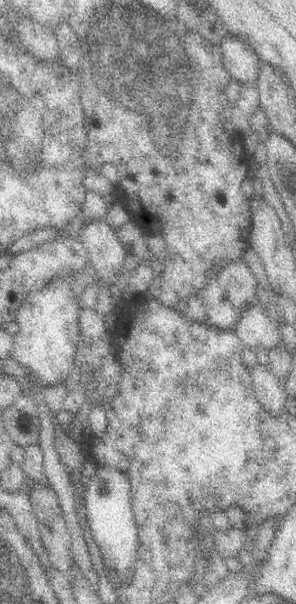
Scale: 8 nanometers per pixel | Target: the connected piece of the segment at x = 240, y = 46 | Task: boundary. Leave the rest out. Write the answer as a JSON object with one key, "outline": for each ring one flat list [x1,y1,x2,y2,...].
{"outline":[[227,35,219,45,223,55,224,67,229,72,230,78,240,87,255,87,259,81,262,65,257,60,251,46,242,39]]}

